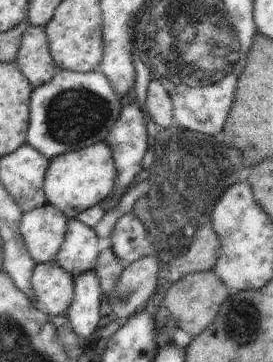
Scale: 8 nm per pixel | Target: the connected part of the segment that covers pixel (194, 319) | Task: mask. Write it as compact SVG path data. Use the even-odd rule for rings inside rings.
M210 270L207 272L194 272L181 277L178 282L169 287L163 302L168 308L172 319L177 321L176 326L181 327L188 335L195 338L215 320L223 301L228 299L230 295L229 287L213 270Z

